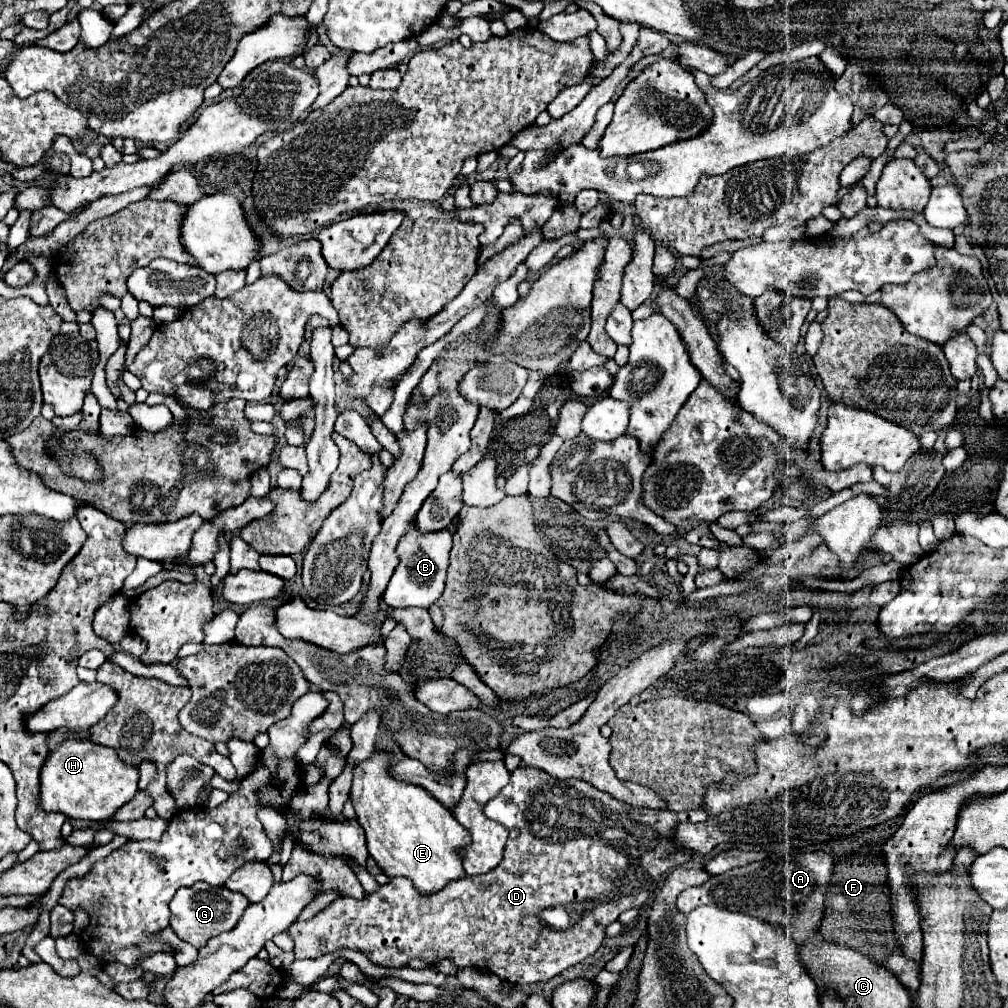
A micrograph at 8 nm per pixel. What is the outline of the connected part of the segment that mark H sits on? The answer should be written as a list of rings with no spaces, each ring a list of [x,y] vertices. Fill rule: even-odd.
[[[66,740],[56,750],[50,752],[46,758],[42,772],[40,772],[40,806],[46,812],[62,812],[68,818],[80,818],[80,820],[108,820],[112,814],[124,806],[132,796],[138,792],[138,780],[140,772],[138,768],[132,768],[132,764],[124,764],[120,756],[116,756],[114,748],[94,744],[92,740]]]

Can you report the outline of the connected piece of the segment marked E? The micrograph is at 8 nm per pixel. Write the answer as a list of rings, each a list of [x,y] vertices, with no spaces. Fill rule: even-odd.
[[[374,750],[368,760],[354,766],[350,800],[354,804],[358,822],[366,830],[368,852],[378,862],[378,866],[388,876],[410,878],[422,894],[432,894],[432,892],[440,890],[444,884],[448,884],[450,880],[458,880],[466,874],[462,868],[462,860],[456,854],[456,848],[464,848],[472,842],[470,832],[460,822],[456,822],[454,816],[450,814],[450,810],[446,806],[442,806],[426,788],[394,778],[392,770],[390,770],[390,758],[392,758],[390,752]]]

